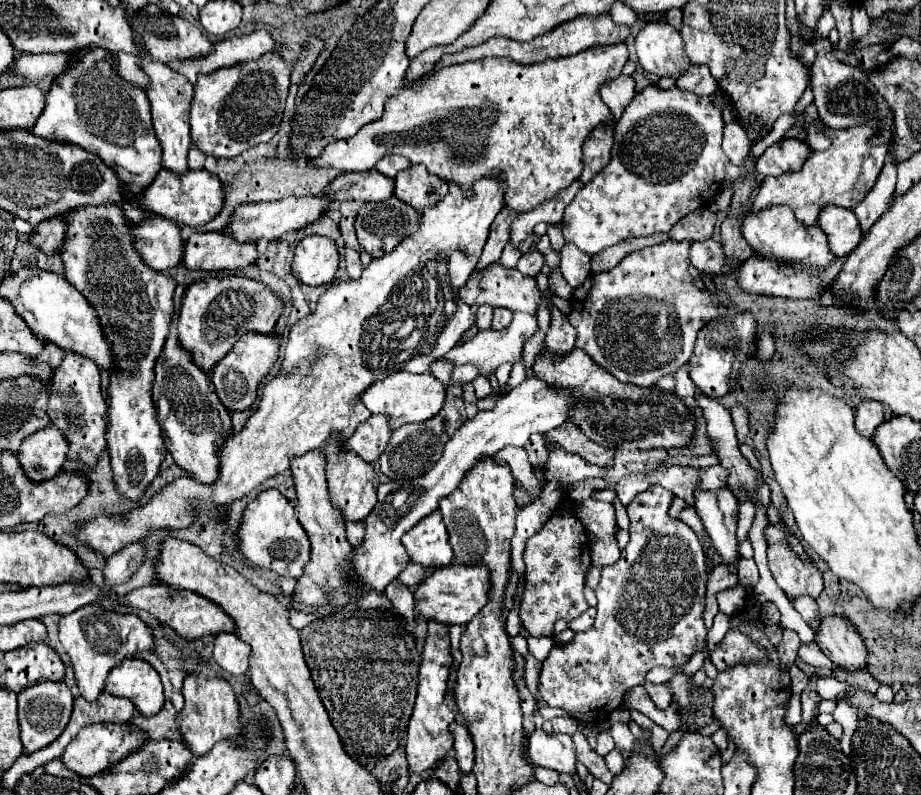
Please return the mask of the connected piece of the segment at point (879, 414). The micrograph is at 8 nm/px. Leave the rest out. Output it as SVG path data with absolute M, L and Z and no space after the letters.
M874 400L860 402L858 408L856 408L856 412L854 412L854 416L856 416L856 430L864 438L872 438L874 430L886 420L882 404L874 402Z

